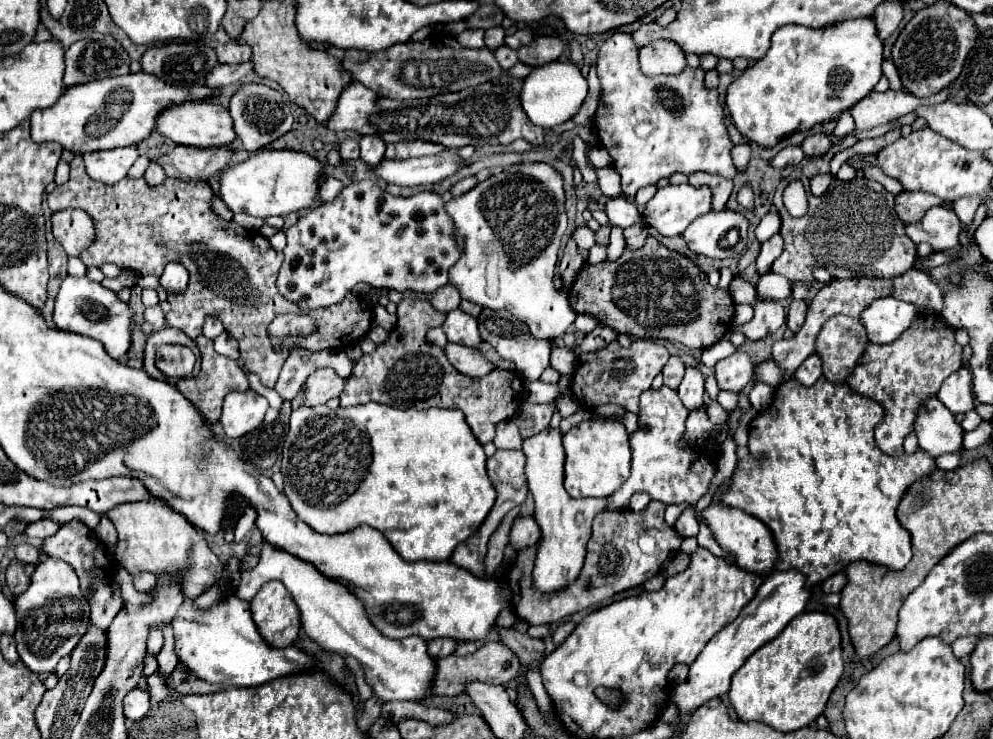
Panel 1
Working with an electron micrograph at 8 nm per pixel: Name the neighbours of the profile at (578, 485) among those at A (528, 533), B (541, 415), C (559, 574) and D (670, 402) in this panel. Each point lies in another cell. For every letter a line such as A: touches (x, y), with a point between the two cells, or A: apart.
A: apart
B: apart
C: touches (563, 477)
D: touches (629, 466)

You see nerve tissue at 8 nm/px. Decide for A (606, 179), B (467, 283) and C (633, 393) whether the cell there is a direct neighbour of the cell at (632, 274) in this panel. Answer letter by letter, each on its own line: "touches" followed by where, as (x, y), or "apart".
A: apart
B: touches (570, 306)
C: touches (652, 340)

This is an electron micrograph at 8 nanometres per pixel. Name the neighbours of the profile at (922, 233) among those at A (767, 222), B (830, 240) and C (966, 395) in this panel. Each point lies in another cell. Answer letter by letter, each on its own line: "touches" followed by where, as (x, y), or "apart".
A: apart
B: touches (908, 236)
C: apart

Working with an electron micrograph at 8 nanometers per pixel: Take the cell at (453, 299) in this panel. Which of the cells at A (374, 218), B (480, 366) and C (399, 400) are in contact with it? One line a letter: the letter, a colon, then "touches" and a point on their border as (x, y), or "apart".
A: touches (436, 290)
B: apart
C: touches (434, 306)

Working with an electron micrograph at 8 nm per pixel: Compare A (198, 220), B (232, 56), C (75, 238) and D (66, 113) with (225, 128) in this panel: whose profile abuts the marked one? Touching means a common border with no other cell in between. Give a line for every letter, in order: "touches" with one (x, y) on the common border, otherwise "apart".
A: apart
B: apart
C: apart
D: touches (176, 103)

